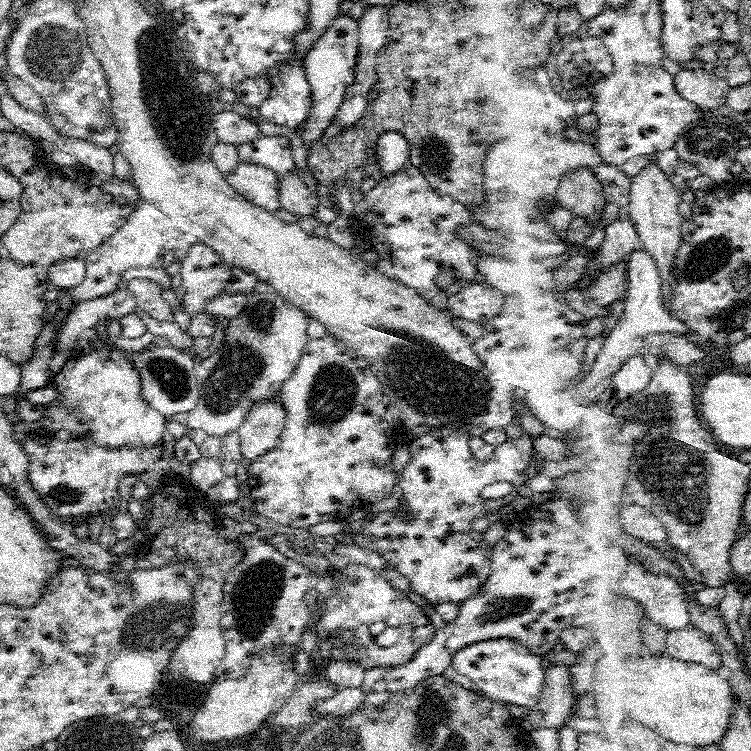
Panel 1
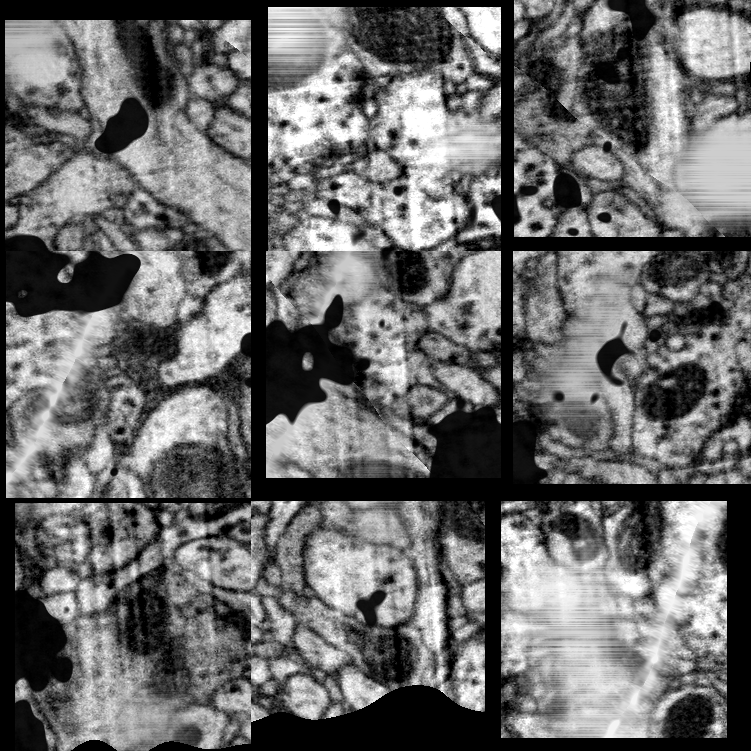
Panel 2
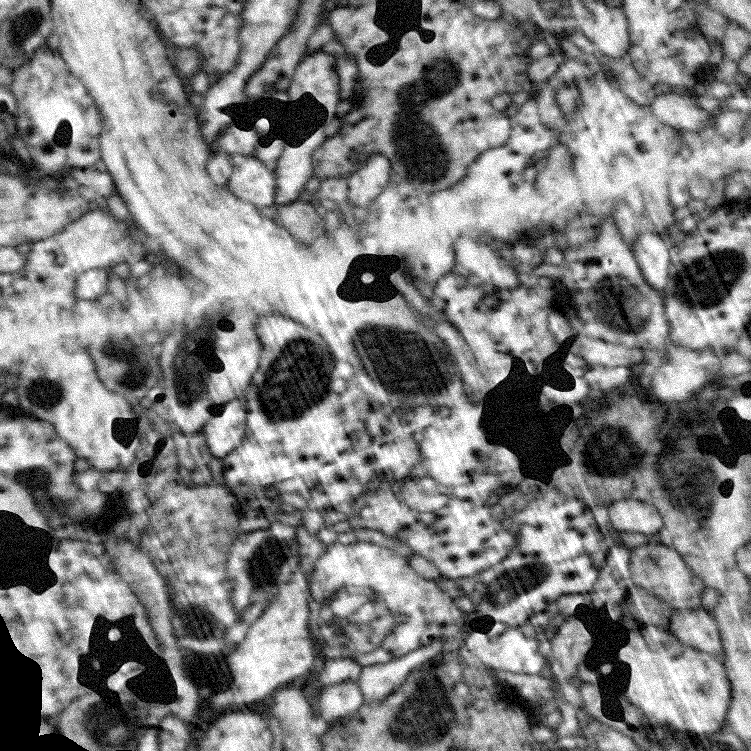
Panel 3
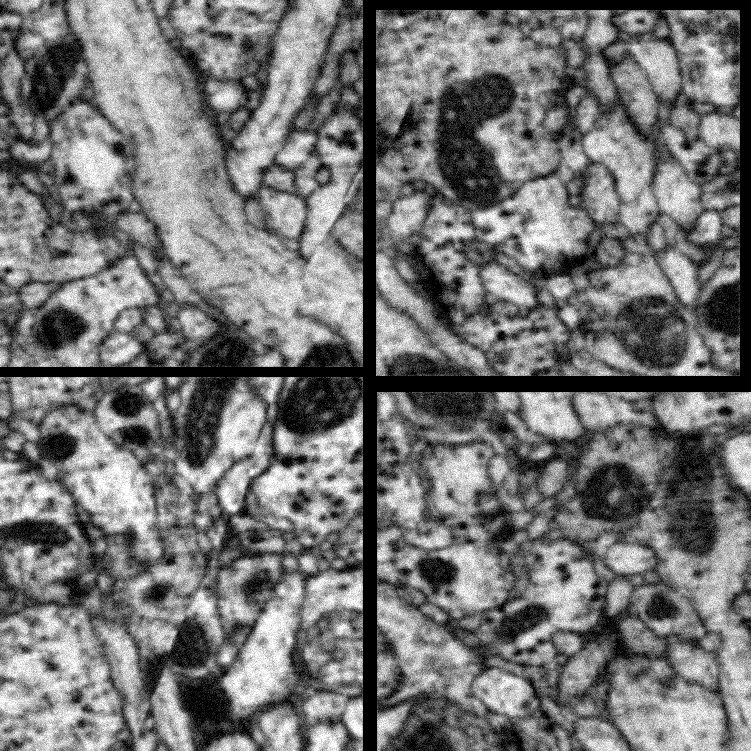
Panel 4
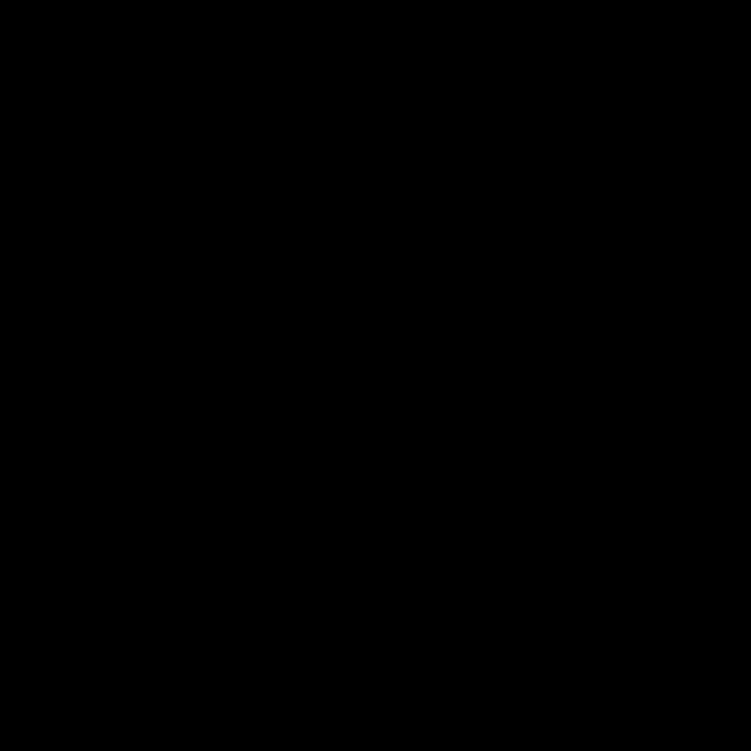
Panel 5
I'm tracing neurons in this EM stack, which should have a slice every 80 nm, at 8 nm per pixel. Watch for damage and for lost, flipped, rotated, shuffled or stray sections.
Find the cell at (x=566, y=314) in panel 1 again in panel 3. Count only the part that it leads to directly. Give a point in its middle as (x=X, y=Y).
(x=512, y=339)

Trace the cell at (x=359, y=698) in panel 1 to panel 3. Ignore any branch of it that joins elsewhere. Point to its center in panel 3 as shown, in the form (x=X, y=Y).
(x=339, y=702)

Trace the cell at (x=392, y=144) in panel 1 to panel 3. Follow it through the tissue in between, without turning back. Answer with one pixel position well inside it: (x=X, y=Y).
(x=367, y=183)

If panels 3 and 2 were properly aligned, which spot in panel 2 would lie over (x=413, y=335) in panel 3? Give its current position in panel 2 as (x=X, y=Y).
(x=403, y=471)

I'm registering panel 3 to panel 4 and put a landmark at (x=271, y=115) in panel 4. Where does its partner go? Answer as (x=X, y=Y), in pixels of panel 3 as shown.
(x=238, y=77)

